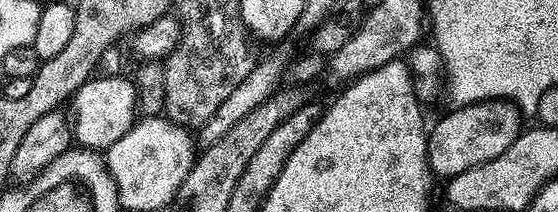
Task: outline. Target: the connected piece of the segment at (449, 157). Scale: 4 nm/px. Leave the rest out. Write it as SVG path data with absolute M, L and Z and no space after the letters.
M504 101L477 102L476 105L455 107L427 133L426 155L431 173L444 180L454 178L468 168L482 166L506 151L518 138L522 124L513 103Z

